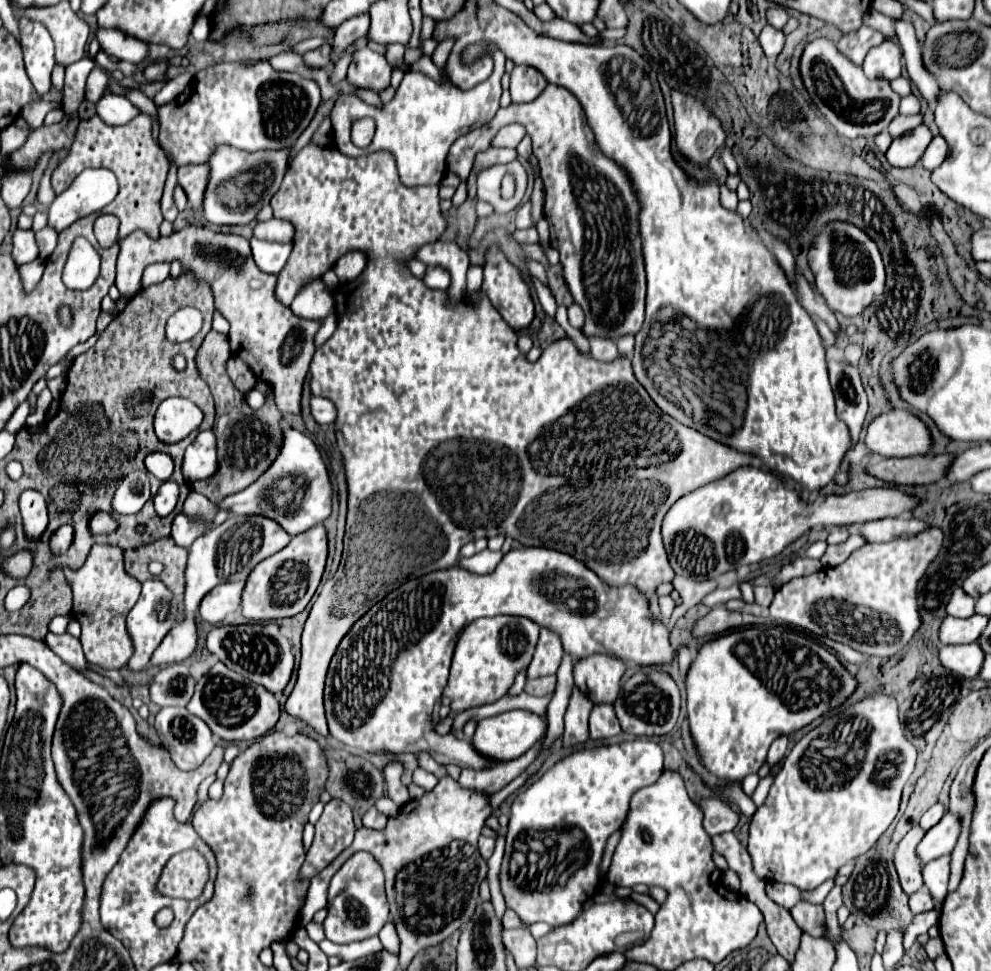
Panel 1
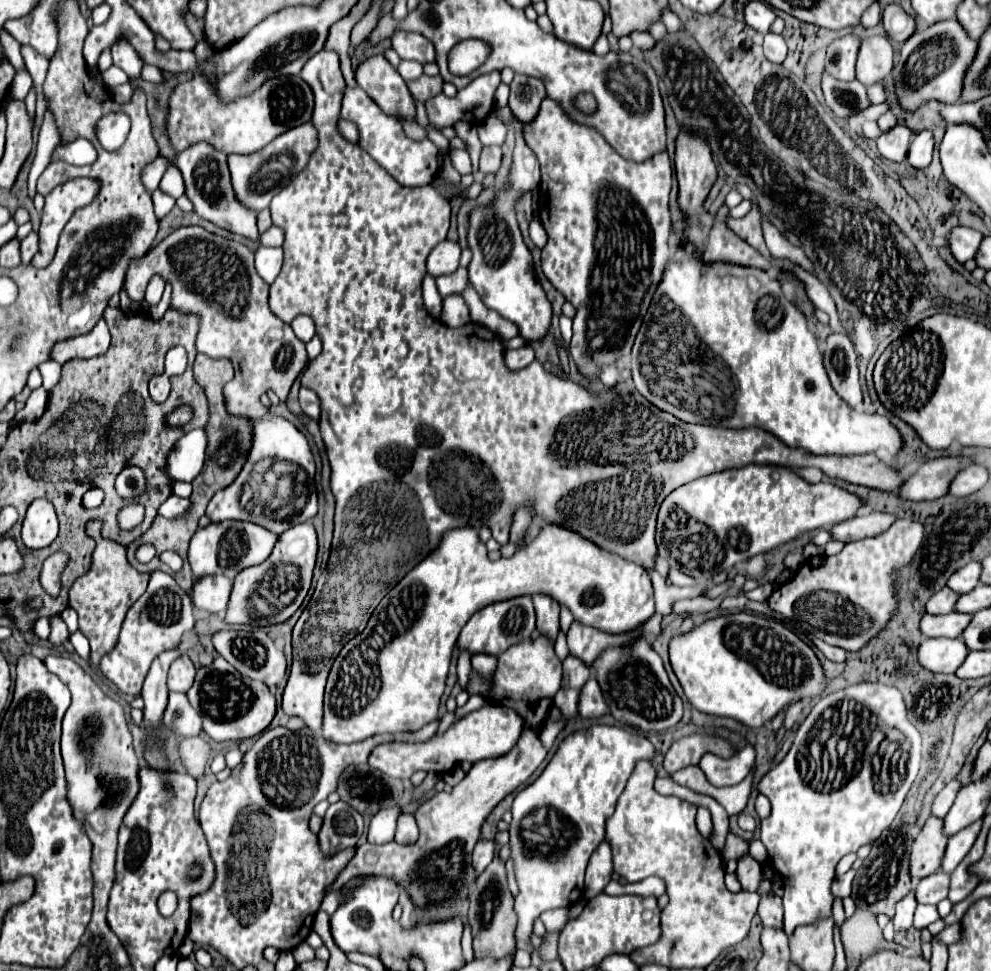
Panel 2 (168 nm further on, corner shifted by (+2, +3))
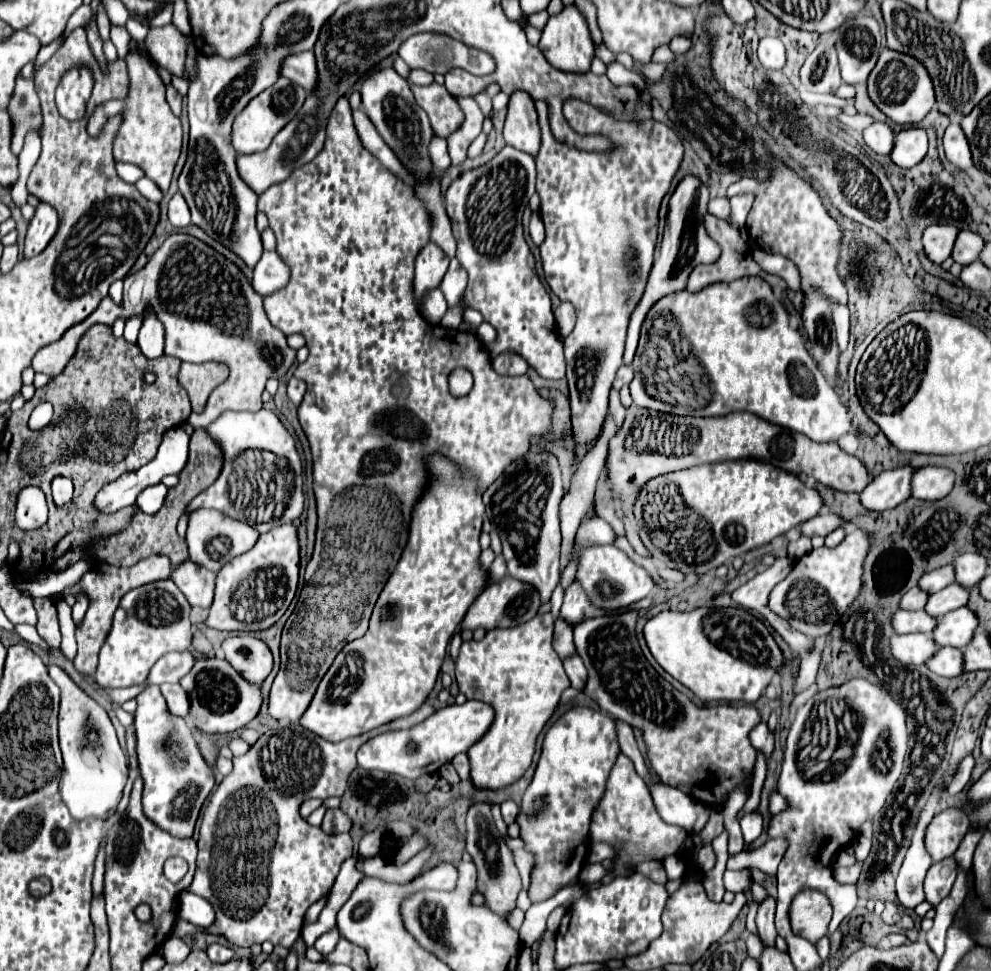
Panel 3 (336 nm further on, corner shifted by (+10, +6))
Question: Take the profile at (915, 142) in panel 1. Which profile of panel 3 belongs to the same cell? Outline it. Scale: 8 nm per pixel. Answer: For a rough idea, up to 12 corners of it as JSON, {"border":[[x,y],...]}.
{"border":[[887,123],[863,131],[865,143],[879,155],[889,155],[895,133]]}

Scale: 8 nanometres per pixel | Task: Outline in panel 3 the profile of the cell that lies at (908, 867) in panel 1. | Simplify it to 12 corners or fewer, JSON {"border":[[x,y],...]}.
{"border":[[965,811],[937,813],[925,831],[933,863],[951,857],[967,831]]}

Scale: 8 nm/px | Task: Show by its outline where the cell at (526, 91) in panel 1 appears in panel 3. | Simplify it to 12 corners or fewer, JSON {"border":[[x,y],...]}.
{"border":[[511,93],[503,137],[507,145],[537,155],[535,101]]}

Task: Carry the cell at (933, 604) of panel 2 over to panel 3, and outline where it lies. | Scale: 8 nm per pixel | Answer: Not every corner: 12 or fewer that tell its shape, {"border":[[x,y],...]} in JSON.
{"border":[[915,587],[901,599],[901,609],[925,609],[929,593]]}

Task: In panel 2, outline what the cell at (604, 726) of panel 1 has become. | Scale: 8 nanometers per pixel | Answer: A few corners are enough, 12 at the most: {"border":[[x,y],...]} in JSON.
{"border":[[593,676],[581,688],[577,712],[597,718],[607,712]]}

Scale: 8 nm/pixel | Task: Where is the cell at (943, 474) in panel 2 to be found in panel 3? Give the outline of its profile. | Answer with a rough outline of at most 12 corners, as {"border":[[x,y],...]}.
{"border":[[913,467],[883,471],[861,493],[873,511],[911,497]]}

